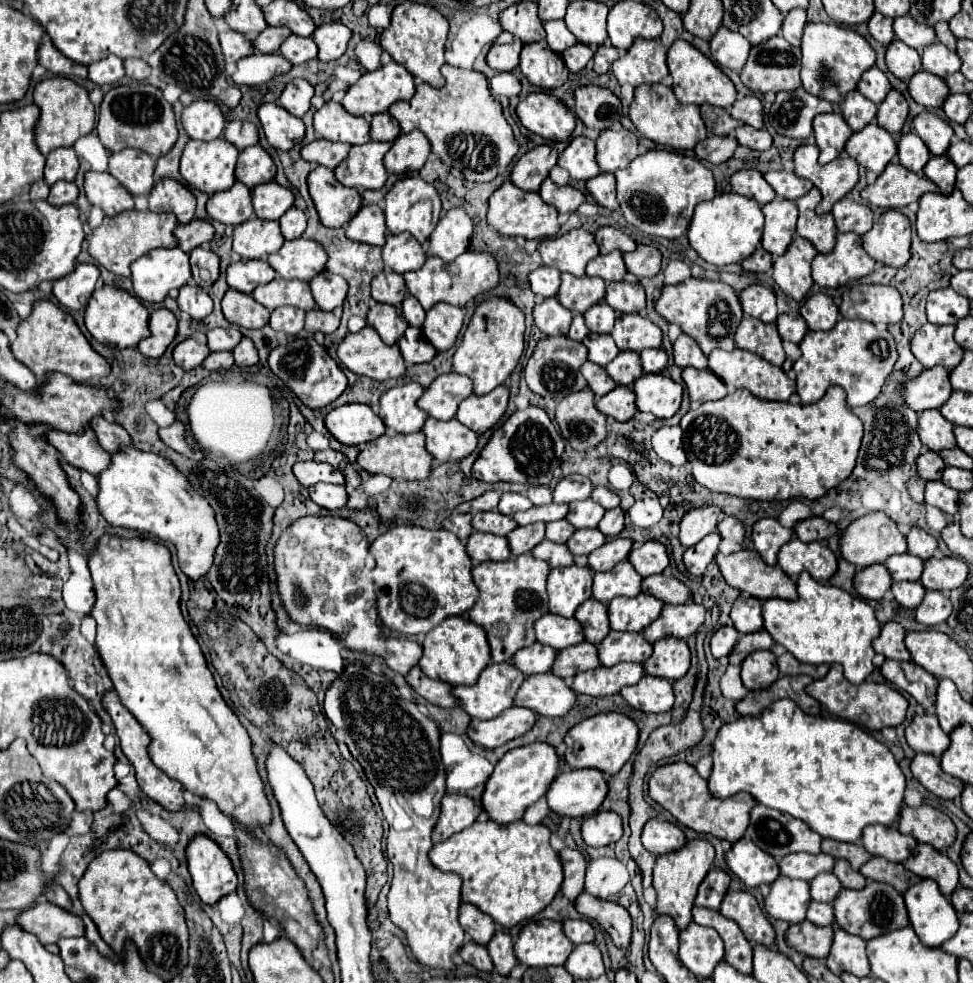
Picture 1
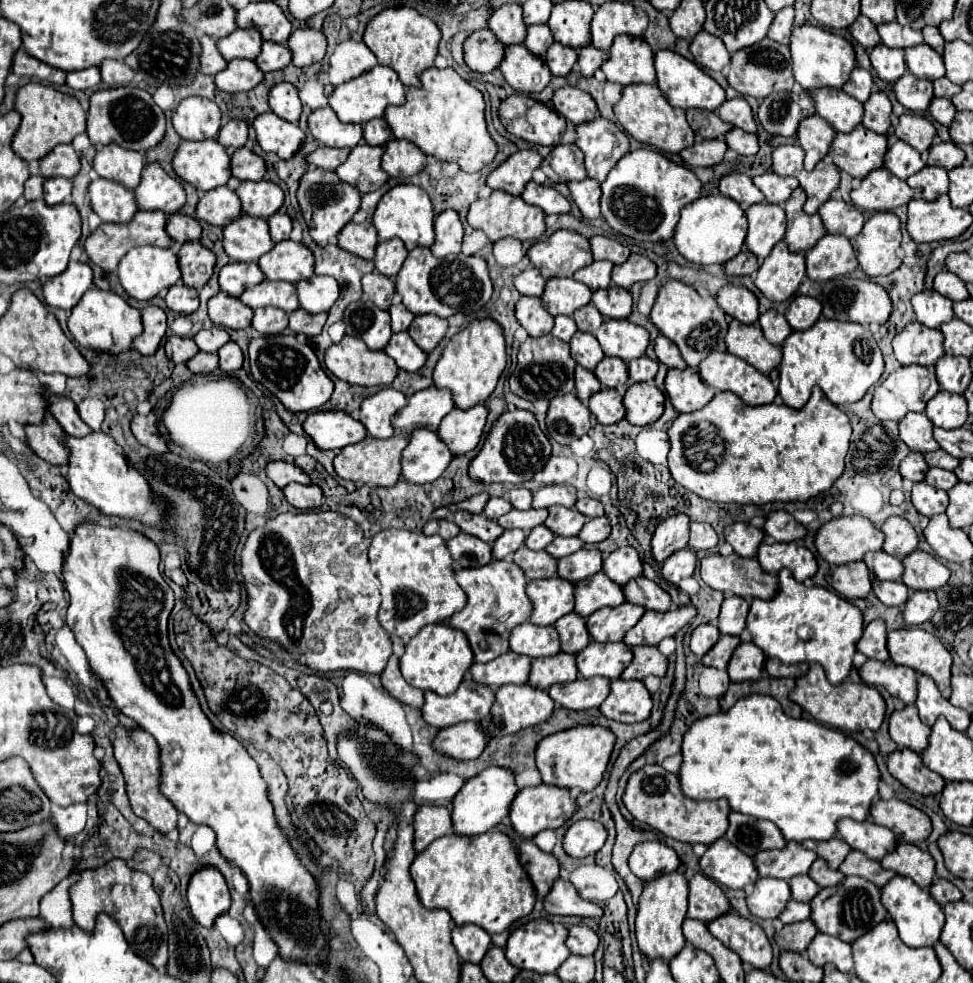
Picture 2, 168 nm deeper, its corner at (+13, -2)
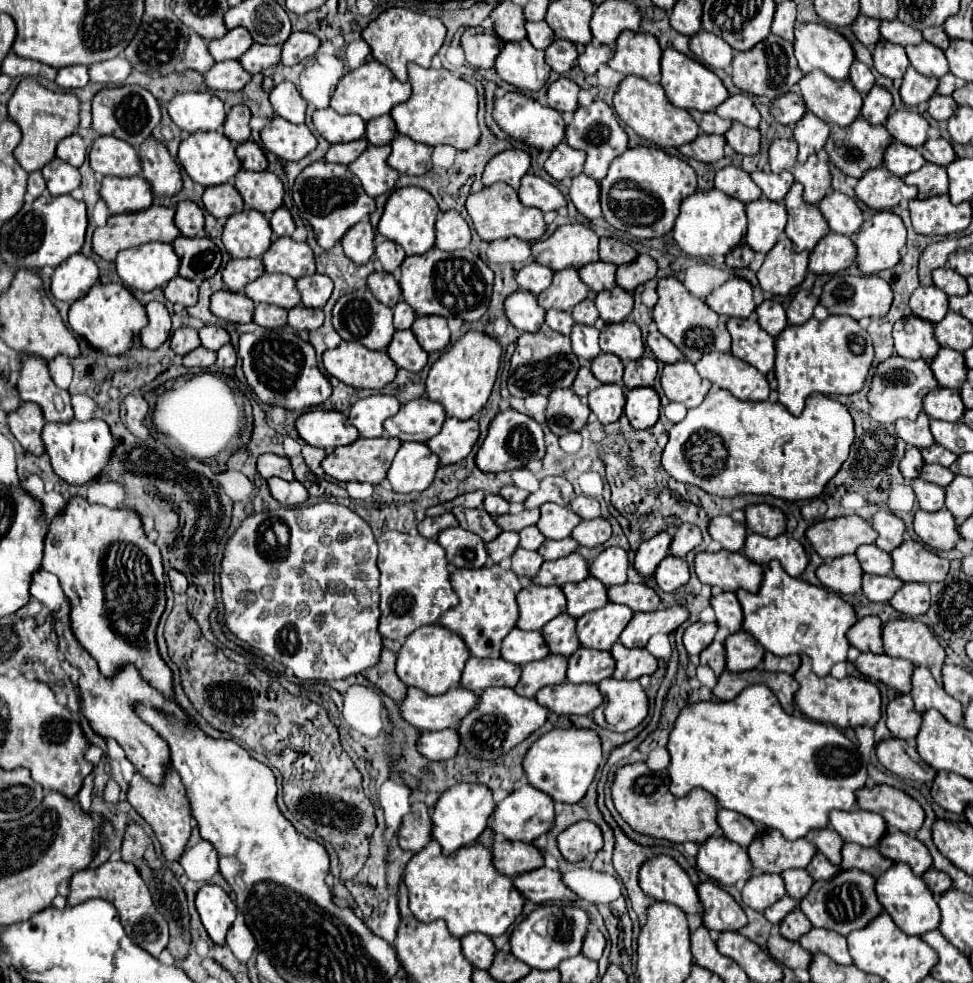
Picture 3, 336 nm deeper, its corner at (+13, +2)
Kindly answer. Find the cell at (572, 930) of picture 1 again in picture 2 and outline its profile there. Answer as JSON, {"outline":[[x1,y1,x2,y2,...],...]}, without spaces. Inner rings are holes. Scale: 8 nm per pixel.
{"outline":[[573,925,569,927,567,947,573,955,593,955,597,951,599,937,597,933,587,925]]}

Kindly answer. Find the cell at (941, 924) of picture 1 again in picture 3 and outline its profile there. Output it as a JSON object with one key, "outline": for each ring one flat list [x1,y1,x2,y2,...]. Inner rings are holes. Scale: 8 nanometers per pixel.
{"outline":[[895,863,889,871,885,871,879,879,877,879,877,897,883,905,883,909,893,917,893,921,897,923,897,927,907,933,907,935,917,935,921,937,927,931,937,929,939,925,939,905,933,897,933,893,927,889,927,885,923,883,921,877,913,875,913,871,909,869,909,865,905,863]]}

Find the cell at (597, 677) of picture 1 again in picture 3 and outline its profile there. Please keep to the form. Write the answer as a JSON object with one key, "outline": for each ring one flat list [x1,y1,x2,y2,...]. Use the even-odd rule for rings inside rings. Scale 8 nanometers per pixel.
{"outline":[[559,683,539,689,535,699,541,705,547,705,559,715,589,715,595,707,601,705,603,697,597,685,593,683]]}

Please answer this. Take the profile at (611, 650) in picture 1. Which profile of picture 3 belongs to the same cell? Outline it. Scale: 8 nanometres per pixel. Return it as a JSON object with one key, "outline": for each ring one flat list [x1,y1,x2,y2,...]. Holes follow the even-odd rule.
{"outline":[[579,647,569,657,567,679,571,683,599,683,607,677,613,677,615,659,609,651,597,651,589,647]]}

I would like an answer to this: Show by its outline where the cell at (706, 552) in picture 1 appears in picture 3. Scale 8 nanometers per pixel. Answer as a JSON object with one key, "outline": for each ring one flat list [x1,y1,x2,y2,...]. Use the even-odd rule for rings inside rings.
{"outline":[[667,555,655,571,655,581,663,591,677,591,679,587,683,587,689,581,687,561,681,557]]}

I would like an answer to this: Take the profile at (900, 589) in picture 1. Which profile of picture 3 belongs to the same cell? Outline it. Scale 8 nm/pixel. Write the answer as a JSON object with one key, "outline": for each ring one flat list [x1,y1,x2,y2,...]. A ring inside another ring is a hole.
{"outline":[[863,575,863,593,867,595,869,601,889,601,897,589,901,589,903,581,897,579,895,575,885,575,885,577,879,577,879,575]]}

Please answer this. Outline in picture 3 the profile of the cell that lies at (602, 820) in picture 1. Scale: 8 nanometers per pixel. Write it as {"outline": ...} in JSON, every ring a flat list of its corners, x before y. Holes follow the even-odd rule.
{"outline":[[579,821,557,835,559,851,569,863,595,855,603,847,601,829,593,821]]}

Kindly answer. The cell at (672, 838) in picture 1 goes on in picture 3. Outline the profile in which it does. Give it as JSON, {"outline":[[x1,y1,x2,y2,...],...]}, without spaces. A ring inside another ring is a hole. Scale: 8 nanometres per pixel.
{"outline":[[657,855,639,867,639,887,649,897,673,903,685,913,701,915,703,911,689,875,669,855]]}

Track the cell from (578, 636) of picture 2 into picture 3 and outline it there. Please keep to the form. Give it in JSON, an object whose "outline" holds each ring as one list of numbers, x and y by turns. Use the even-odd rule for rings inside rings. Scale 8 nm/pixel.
{"outline":[[567,613,549,621,549,625,545,625,543,629,543,635,551,653,559,653,565,657,569,657,581,645,577,637,577,629,575,629,575,619,569,617]]}

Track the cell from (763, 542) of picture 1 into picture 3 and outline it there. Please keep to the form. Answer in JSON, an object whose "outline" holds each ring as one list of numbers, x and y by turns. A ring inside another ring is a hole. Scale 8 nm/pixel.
{"outline":[[715,517,709,523,709,533,727,551,741,551,747,537,745,523,737,523,731,517]]}

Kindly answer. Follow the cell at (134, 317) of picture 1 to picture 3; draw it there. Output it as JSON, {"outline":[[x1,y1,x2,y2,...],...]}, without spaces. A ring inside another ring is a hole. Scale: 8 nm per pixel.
{"outline":[[97,283,93,285,93,289,89,289,85,297,81,297,69,309,69,325,73,333,85,337,89,345,109,355,121,355,127,349,131,349,135,337,145,327,145,323,147,323,145,307,121,283,107,283,107,285]]}

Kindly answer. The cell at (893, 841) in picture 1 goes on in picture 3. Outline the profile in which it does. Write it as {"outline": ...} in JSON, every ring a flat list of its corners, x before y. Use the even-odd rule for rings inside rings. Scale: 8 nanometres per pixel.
{"outline":[[863,809,833,811,829,815,829,823,843,841,863,847,879,847,881,837,887,833,885,819,877,813,869,813]]}

